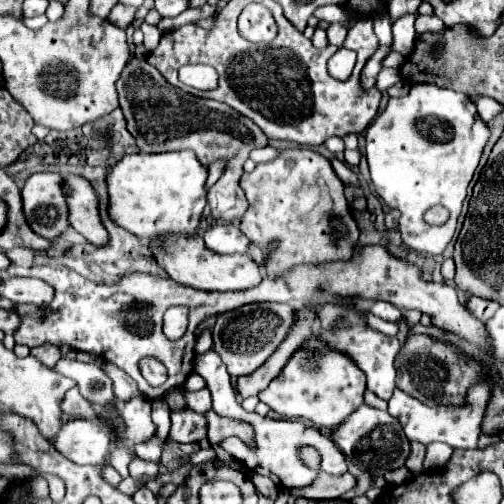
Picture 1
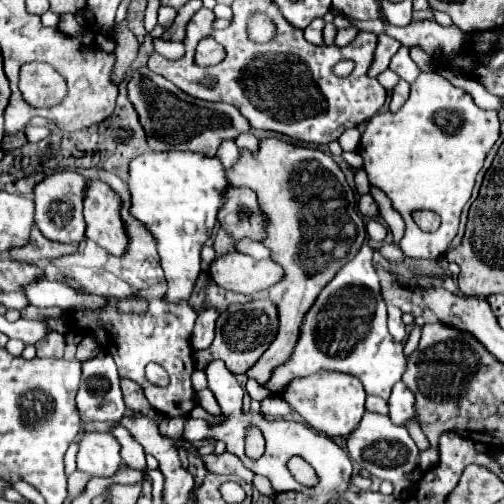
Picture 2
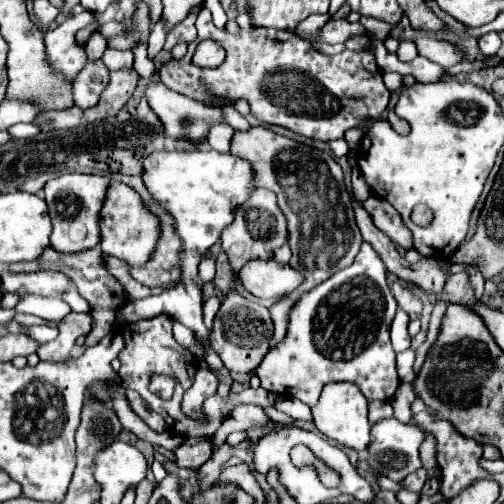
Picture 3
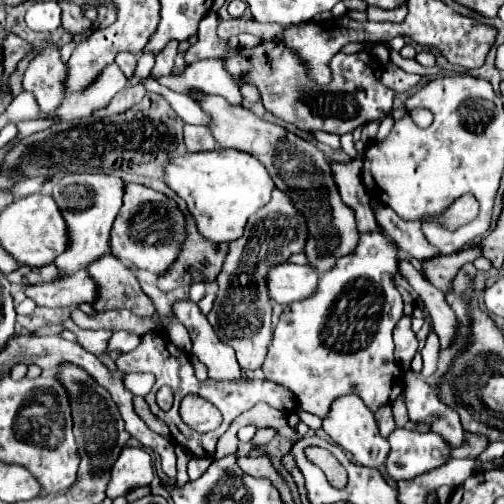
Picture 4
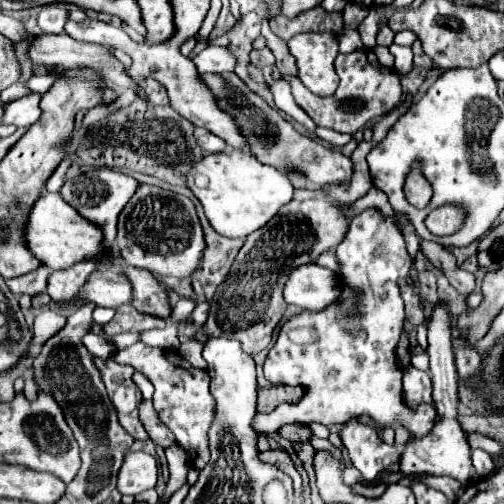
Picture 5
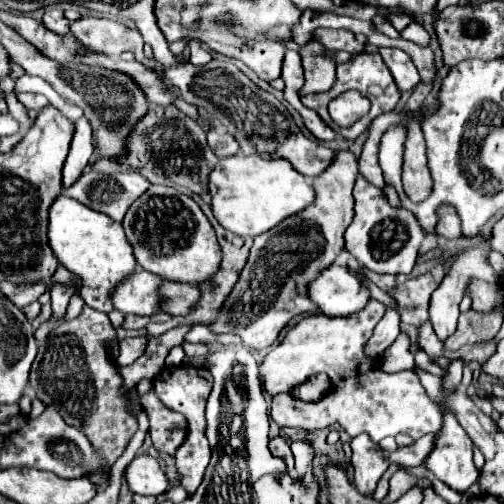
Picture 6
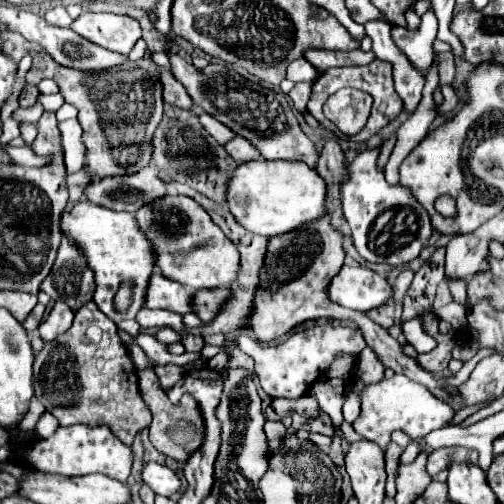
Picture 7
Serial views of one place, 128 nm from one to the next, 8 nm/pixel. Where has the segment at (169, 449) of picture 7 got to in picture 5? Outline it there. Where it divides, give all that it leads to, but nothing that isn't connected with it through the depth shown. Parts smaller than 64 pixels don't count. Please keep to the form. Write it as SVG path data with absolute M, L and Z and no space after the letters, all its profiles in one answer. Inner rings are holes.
M142 400L140 404L140 420L146 428L146 432L150 434L150 438L154 440L154 444L162 446L162 448L168 448L172 446L176 440L172 436L172 432L160 422L154 406L152 406L152 400Z

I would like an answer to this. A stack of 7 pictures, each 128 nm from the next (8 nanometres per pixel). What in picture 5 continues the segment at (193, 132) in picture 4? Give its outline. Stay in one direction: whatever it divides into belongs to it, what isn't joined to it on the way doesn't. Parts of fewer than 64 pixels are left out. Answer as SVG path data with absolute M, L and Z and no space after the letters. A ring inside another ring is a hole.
M194 128L194 136L196 136L196 142L200 144L200 148L202 148L204 154L212 154L212 152L222 152L222 150L226 150L226 142L220 140L218 136L210 134L210 132L204 130L204 128Z

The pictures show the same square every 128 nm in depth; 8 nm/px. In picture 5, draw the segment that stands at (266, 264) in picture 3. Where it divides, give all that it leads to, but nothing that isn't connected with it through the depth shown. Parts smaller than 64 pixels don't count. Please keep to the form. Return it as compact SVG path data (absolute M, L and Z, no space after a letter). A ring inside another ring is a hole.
M304 264L288 274L284 286L284 300L304 310L324 310L340 298L340 282L332 270L316 264Z

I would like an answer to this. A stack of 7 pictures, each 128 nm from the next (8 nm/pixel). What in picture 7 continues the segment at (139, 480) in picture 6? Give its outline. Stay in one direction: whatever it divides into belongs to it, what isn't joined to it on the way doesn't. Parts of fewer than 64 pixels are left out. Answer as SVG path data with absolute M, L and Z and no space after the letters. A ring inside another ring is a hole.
M148 462L142 468L142 482L148 484L154 494L160 496L172 496L180 488L180 480L168 466L160 466L156 462Z

